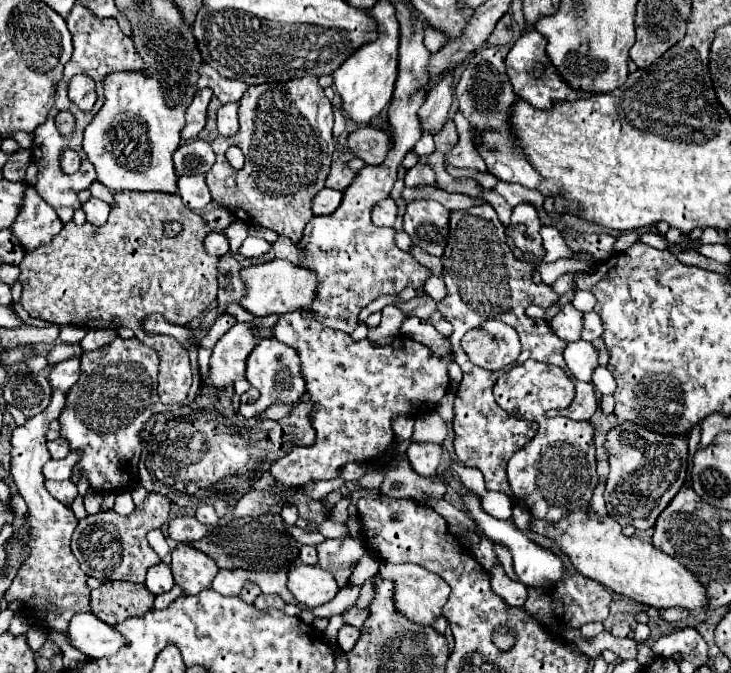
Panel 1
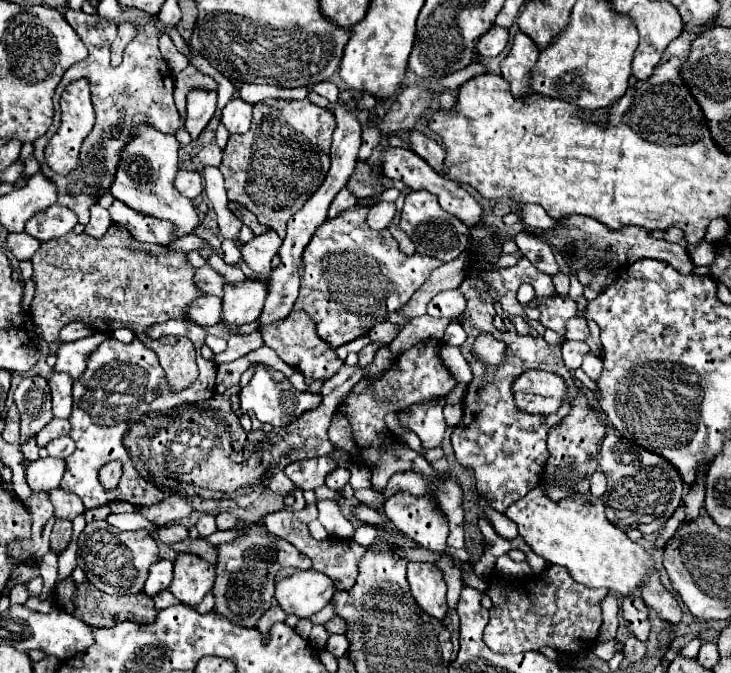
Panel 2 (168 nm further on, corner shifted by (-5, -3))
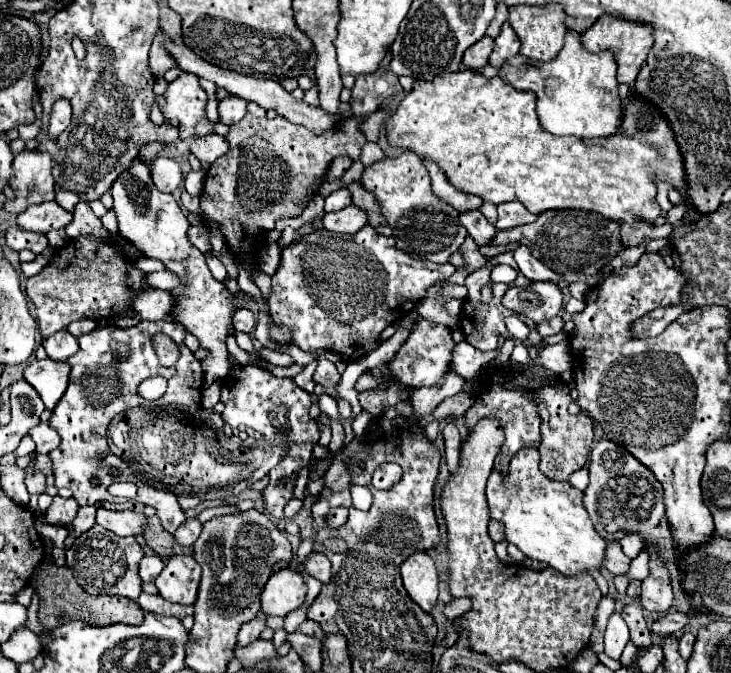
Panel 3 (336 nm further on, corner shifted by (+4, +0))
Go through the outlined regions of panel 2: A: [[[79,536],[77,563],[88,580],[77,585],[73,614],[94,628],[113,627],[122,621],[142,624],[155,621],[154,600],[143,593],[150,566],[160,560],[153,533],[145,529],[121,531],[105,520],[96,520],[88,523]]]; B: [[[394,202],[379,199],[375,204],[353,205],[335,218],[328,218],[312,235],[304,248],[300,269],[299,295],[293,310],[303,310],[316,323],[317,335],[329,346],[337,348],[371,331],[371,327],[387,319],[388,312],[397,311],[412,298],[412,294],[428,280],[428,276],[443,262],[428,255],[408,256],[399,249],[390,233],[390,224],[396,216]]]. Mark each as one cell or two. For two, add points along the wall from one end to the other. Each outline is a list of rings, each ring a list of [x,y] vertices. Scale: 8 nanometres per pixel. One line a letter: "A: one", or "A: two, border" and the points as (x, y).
A: two, border (87, 582), (91, 582), (107, 593), (134, 594), (142, 592)
B: two, border (371, 206), (365, 218), (367, 224), (377, 230), (386, 228)

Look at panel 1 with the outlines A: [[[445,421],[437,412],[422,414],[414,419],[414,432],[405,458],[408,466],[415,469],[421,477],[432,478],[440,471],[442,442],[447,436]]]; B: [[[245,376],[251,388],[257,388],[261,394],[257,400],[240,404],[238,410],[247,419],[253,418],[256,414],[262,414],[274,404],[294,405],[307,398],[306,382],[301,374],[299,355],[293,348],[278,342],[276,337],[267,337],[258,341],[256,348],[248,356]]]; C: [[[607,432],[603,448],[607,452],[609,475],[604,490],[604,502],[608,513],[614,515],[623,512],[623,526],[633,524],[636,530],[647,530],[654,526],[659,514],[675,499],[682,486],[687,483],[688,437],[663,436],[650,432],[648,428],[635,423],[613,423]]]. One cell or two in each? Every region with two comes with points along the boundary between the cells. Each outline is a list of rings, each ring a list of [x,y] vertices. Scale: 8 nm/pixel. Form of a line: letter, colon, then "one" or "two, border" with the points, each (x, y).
A: two, border (412, 441), (432, 441), (441, 444)
B: one
C: one

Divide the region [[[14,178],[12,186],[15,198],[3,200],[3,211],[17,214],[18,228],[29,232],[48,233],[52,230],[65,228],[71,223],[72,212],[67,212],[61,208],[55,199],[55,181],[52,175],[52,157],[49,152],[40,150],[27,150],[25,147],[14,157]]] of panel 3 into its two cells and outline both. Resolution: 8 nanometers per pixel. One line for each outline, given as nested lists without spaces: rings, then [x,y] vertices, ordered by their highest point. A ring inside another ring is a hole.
[[[27,150],[14,157],[12,186],[15,198],[3,200],[3,211],[19,215],[26,208],[54,201],[55,181],[52,175],[52,157],[49,152]]]
[[[55,201],[34,204],[19,213],[17,217],[18,228],[38,233],[65,228],[71,220],[72,212],[67,212]]]

